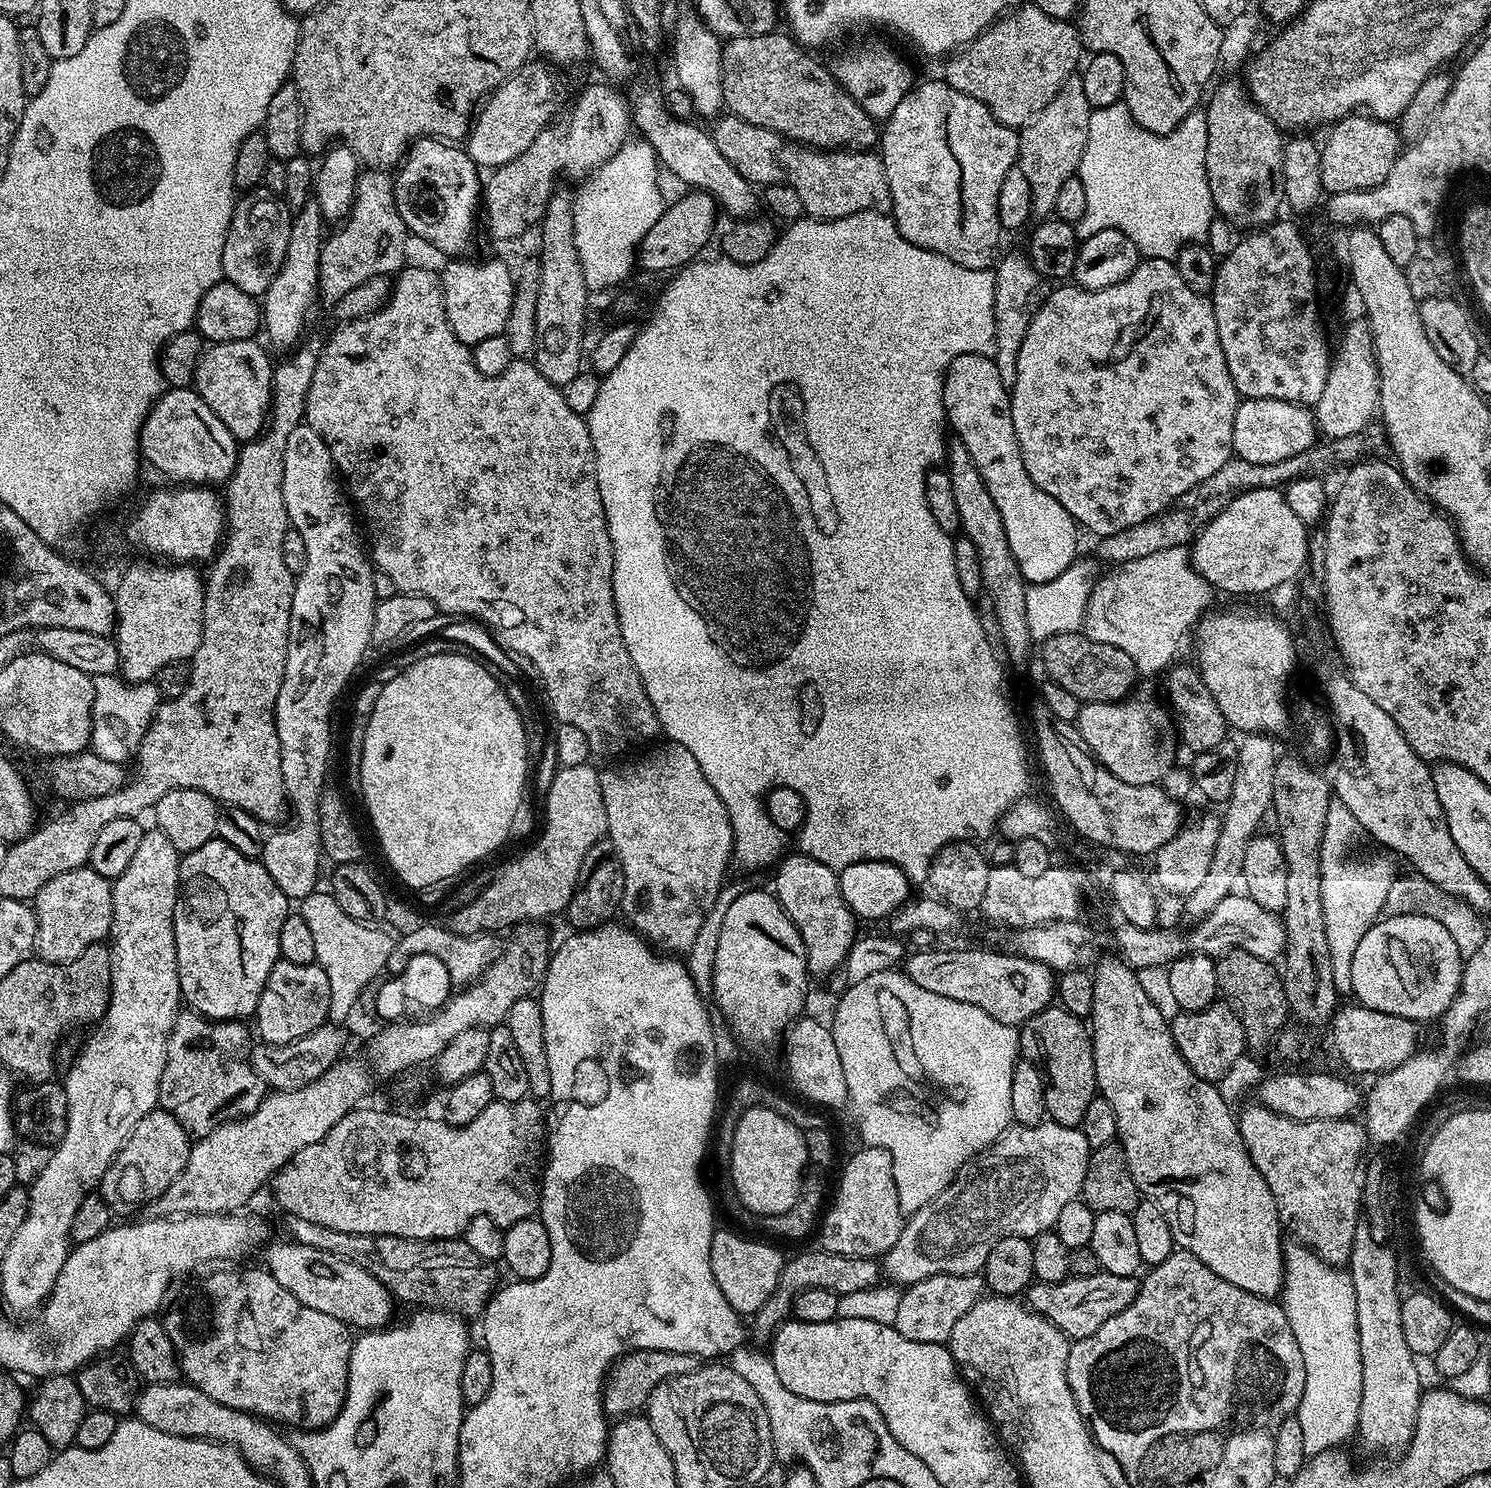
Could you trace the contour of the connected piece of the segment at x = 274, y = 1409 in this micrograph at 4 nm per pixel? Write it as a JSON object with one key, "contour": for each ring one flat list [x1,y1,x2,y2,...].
{"contour":[[244,1266,217,1267,220,1268,217,1272,210,1273,201,1282,197,1296,163,1313,162,1323,180,1362,183,1379,202,1390,202,1394,214,1398,214,1402,222,1402,222,1406,251,1413,277,1425,289,1424,292,1430,326,1427,334,1422,346,1398,354,1343,349,1325,298,1302,263,1267,240,1267]]}

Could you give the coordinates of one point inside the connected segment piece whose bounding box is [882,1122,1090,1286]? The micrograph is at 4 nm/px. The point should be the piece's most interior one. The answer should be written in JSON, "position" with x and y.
{"position":[1017,1186]}

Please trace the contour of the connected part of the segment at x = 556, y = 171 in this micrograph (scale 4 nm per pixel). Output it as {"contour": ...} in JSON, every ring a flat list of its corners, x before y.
{"contour":[[592,84,576,100,576,105,568,112,564,124,553,123,544,128,534,142,518,158,506,162,502,167,495,169,492,176,487,177,482,188,482,220,488,223,488,232,496,240,516,240,528,227,539,225,544,218,544,211,548,205,548,199,552,197,554,189,557,187,560,175,565,172,570,179,575,182,583,181,592,175,597,168,607,162,616,151,629,139,630,129,633,127,632,112,630,104,627,104,618,93,612,88,607,88,604,84]]}

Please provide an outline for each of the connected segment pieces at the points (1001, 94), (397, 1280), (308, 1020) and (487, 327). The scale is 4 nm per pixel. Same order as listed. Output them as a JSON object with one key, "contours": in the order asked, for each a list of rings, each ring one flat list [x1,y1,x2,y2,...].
{"contours":[[[1028,2,1001,16,978,38,949,55,942,78,954,90,978,98,998,122,1019,130,1054,99,1064,81,1081,67,1080,52,1080,29,1075,23,1050,18,1050,14,1038,10,1035,2]],[[287,1215,285,1221,295,1243,313,1246,362,1266,368,1273,374,1274,397,1301,416,1304,412,1306,460,1314,469,1314,472,1310,480,1312,498,1286,495,1265,478,1258,478,1254,470,1250,461,1237,446,1240,400,1239,397,1235,345,1234,296,1215]],[[277,960,266,978,266,986,258,998,254,1023,265,1044,294,1043,318,1030,328,1020,330,1010,330,983,326,972,317,963,299,964]],[[452,258,447,263,439,273,450,330,454,330,458,339,469,346,482,342,482,338,501,335,514,302,516,282,513,269,508,269,500,260,484,260,475,264,472,258]]]}

